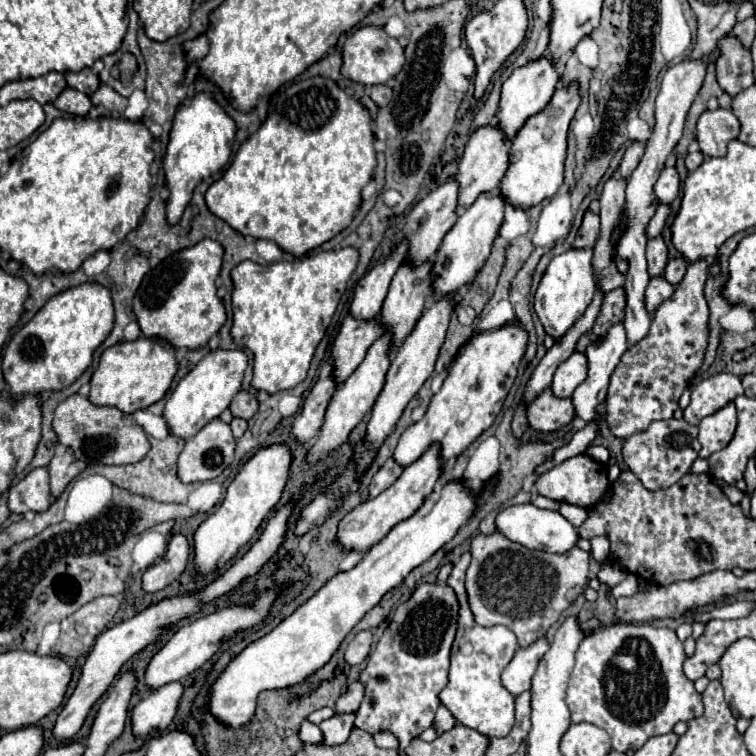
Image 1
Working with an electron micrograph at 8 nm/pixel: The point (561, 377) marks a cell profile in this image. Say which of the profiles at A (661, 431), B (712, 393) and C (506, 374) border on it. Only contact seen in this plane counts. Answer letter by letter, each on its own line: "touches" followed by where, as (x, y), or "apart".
A: apart
B: apart
C: apart

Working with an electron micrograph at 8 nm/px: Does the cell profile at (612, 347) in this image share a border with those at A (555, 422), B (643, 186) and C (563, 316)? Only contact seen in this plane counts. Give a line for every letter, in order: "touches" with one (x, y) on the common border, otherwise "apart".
A: touches (573, 406)
B: touches (626, 332)
C: apart

